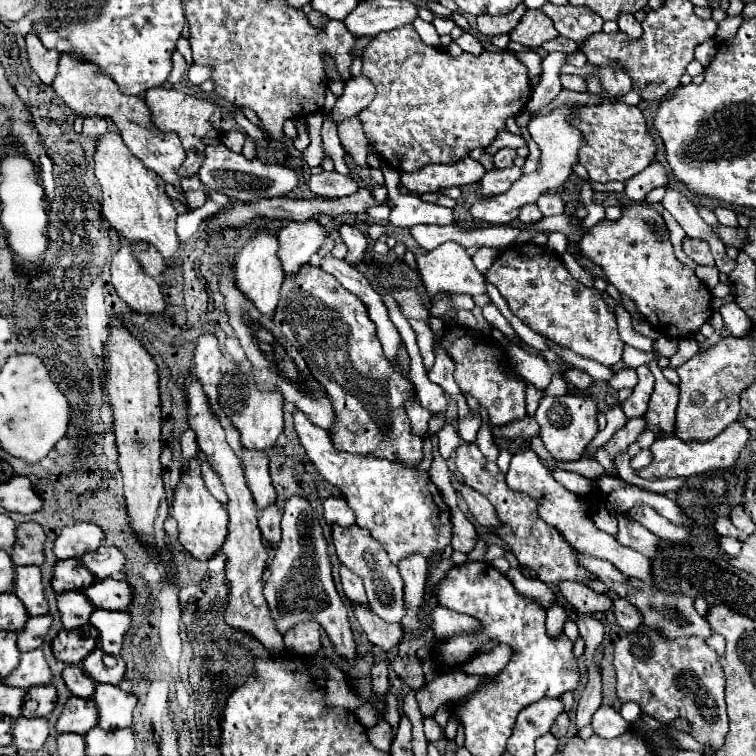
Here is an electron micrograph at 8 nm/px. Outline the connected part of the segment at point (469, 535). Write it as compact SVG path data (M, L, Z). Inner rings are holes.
M452 509L452 549L470 553L478 541L476 527L466 519L466 515L460 509Z

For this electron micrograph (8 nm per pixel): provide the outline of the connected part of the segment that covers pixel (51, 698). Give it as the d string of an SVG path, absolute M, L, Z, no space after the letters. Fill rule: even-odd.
M40 685L40 687L28 689L24 701L36 701L34 711L22 707L24 717L46 717L56 705L56 689L52 685Z

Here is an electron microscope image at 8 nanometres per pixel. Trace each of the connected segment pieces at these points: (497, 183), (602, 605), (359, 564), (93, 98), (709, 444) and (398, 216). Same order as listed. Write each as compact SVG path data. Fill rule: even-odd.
M512 165L506 169L496 169L496 171L486 171L486 175L480 181L480 195L482 197L492 197L498 193L504 193L510 189L510 185L522 175L522 169Z
M562 581L558 593L578 611L578 613L604 613L612 609L612 601L606 595L594 593L576 581Z
M352 525L348 529L334 527L332 529L332 543L334 543L340 563L344 563L350 571L354 571L356 575L360 575L364 579L368 607L384 621L400 623L404 617L404 587L402 587L404 581L400 581L398 567L392 565L392 561L388 561L384 547L366 529L358 527L358 525Z
M62 55L60 57L60 65L58 65L58 75L52 83L56 95L80 117L112 117L112 121L116 123L124 143L128 145L128 149L148 167L152 169L156 175L160 175L164 181L168 183L176 183L176 187L180 189L180 177L176 173L176 169L182 165L186 153L176 137L176 133L162 133L158 129L154 129L154 125L150 123L150 113L148 107L144 103L142 97L134 97L134 95L124 95L120 93L120 89L116 85L112 85L110 77L102 75L96 71L96 65L88 65L82 63L78 59L72 59L70 55Z
M734 421L734 425L728 425L728 429L724 429L724 433L720 433L720 437L714 437L712 441L690 441L684 443L678 437L664 437L664 439L656 439L650 447L652 451L652 463L640 471L636 471L638 477L642 479L664 479L664 477L690 477L690 475L704 475L710 473L714 469L722 469L722 467L730 467L736 459L738 453L742 451L742 447L748 441L748 429L742 427L740 421Z
M384 161L381 170L385 178L389 199L394 203L392 213L388 217L390 225L396 225L396 227L414 227L418 223L424 223L424 225L448 225L448 223L454 221L452 209L440 207L436 203L422 201L416 195L402 195L398 191L397 185L400 180L400 171L388 167Z

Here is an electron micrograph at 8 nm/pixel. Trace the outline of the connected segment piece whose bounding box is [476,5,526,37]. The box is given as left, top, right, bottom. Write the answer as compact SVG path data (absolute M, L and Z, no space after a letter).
M520 5L516 7L512 13L506 13L506 15L480 15L476 21L478 21L478 31L488 35L488 37L494 37L494 35L508 35L520 21L520 17L524 15L526 11L526 5Z

